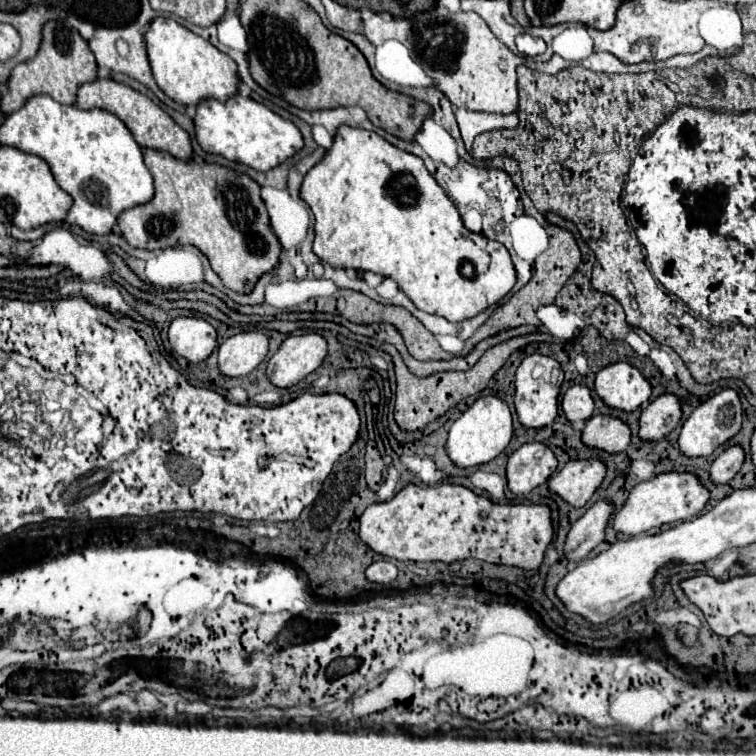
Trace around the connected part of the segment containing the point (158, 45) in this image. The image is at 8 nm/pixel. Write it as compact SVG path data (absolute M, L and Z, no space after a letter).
M157 16L149 30L145 32L145 46L147 46L147 60L153 70L153 78L157 86L177 104L197 104L205 98L225 100L229 94L237 92L237 64L221 50L217 50L205 38L193 34L185 26L177 24L171 18Z

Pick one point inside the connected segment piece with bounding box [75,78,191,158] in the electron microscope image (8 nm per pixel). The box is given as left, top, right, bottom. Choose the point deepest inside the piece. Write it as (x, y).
(152, 128)

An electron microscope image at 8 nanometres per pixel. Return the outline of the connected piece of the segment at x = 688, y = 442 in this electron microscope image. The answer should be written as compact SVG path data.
M727 388L727 390L717 392L715 396L699 404L691 412L691 416L683 422L683 428L679 434L679 448L687 456L711 456L715 448L725 444L729 438L733 438L741 430L741 412L743 412L741 400L735 390Z

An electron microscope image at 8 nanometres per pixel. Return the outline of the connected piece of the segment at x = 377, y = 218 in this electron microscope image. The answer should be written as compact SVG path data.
M339 126L337 134L335 134L335 142L333 146L325 152L325 156L321 158L321 162L317 162L303 178L301 184L301 198L309 204L313 216L315 216L315 240L313 240L313 252L327 264L331 264L333 268L353 268L353 270L371 270L375 274L381 276L389 276L397 282L399 290L403 290L411 302L419 308L425 310L429 314L439 314L443 318L447 318L449 322L461 322L467 318L473 318L475 314L483 312L487 306L497 304L513 286L515 286L515 268L513 262L509 258L507 248L501 242L489 240L485 234L477 234L471 232L463 226L461 216L455 208L455 204L447 198L445 190L435 182L435 178L427 172L423 160L415 154L409 154L405 150L399 150L397 146L389 144L385 138L381 138L379 134L371 132L371 130L363 130L363 128L351 128L351 126Z

